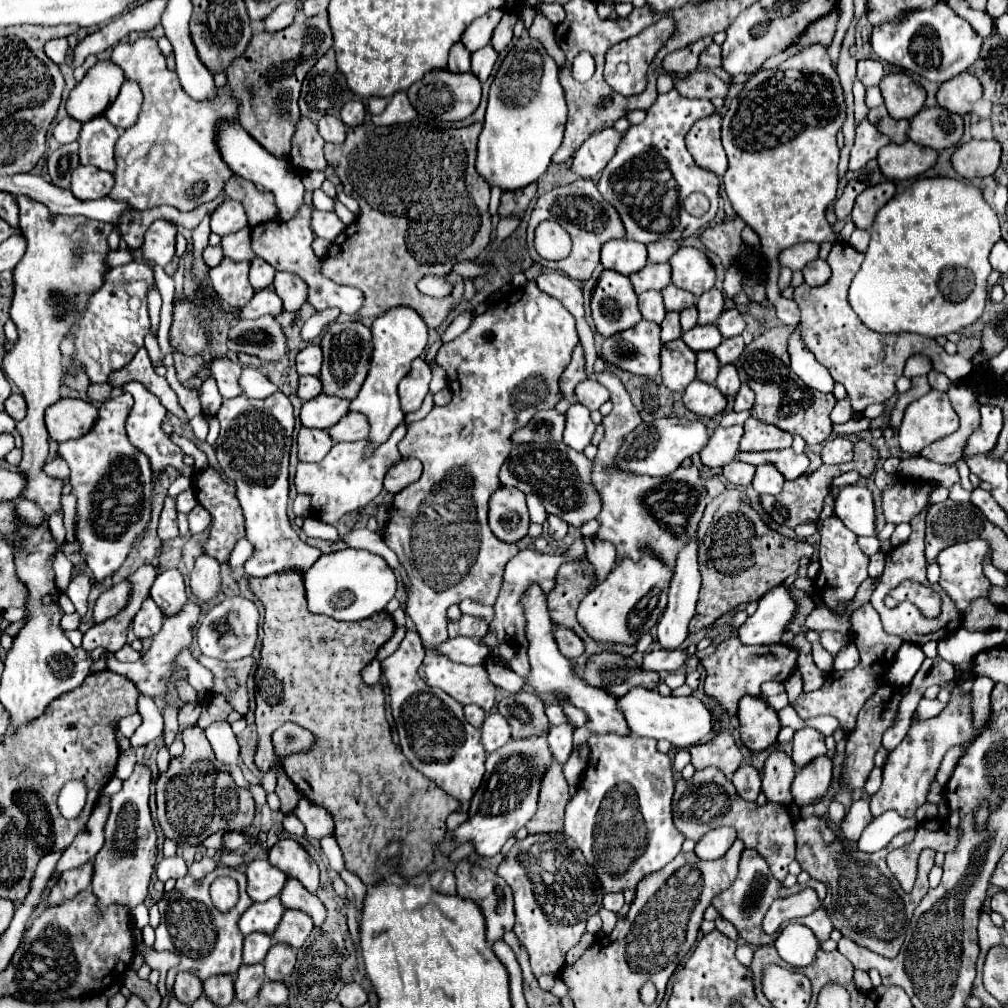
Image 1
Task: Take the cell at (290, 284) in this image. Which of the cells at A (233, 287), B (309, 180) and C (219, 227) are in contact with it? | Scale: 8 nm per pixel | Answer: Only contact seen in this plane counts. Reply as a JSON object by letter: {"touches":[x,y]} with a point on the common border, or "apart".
{"A":"apart","B":"apart","C":"apart"}

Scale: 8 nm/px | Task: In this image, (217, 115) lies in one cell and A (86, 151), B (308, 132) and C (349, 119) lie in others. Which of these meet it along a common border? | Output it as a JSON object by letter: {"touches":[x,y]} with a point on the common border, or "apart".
{"A":{"touches":[113,152]},"B":"apart","C":"apart"}

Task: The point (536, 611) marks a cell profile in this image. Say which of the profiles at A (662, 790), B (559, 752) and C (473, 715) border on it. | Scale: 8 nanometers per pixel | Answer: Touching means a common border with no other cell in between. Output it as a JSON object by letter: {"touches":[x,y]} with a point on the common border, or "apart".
{"A":{"touches":[609,733]},"B":{"touches":[572,736]},"C":"apart"}

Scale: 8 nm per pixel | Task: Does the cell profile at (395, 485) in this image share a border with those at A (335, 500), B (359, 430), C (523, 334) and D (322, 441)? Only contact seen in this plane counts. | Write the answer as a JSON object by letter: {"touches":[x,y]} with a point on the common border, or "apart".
{"A":{"touches":[388,471]},"B":"apart","C":{"touches":[415,480]},"D":"apart"}

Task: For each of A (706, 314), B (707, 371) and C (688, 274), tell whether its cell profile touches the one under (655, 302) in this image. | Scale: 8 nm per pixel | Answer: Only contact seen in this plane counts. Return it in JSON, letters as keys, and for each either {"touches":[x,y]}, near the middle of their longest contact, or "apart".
{"A":"apart","B":"apart","C":"apart"}

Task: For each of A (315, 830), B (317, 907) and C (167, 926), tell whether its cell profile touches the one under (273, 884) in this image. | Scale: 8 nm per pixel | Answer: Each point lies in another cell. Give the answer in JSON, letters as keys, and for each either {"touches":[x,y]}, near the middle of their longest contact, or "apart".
{"A":"apart","B":{"touches":[283,886]},"C":{"touches":[246,886]}}

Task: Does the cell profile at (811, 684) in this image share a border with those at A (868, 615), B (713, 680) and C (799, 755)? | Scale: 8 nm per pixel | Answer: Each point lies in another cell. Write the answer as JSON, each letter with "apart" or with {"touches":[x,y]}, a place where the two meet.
{"A":{"touches":[818,687]},"B":{"touches":[797,653]},"C":"apart"}

